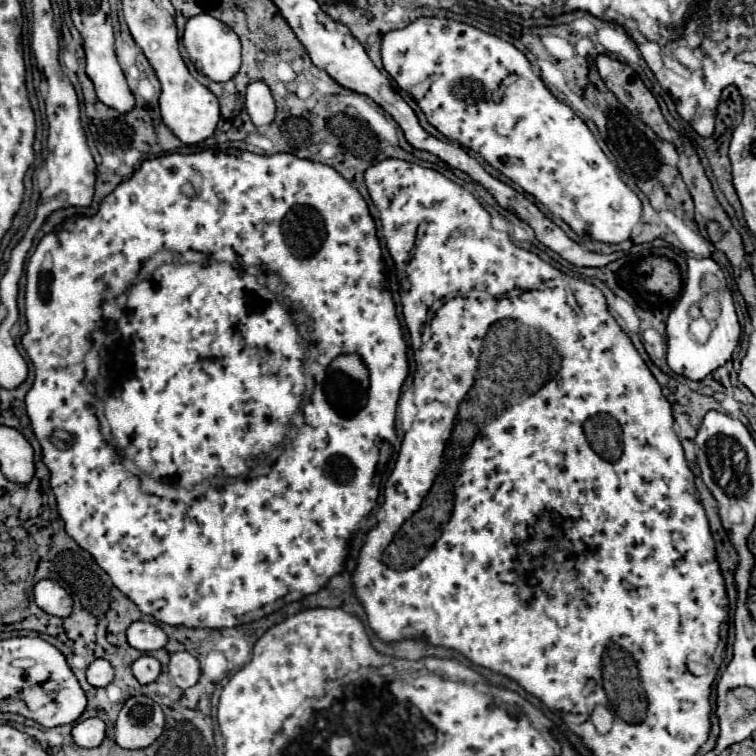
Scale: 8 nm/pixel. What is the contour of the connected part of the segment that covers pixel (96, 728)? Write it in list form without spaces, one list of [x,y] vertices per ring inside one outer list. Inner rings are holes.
[[[98,717],[78,721],[72,729],[72,741],[78,747],[98,747],[104,739],[104,731],[106,731],[106,725]]]

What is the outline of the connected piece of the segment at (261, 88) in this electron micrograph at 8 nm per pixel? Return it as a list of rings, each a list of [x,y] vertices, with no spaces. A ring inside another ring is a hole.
[[[250,81],[248,83],[244,105],[246,105],[246,111],[256,127],[272,123],[274,113],[276,113],[276,105],[274,105],[270,87],[264,81]]]

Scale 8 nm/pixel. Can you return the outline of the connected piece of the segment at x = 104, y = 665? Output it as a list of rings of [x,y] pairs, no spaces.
[[[96,659],[86,671],[86,679],[94,687],[106,687],[114,679],[114,669],[106,659]]]

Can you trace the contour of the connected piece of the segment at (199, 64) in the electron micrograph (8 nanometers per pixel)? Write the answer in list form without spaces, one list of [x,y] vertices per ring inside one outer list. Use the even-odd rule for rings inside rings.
[[[200,13],[200,15],[190,17],[186,21],[182,41],[184,41],[184,47],[186,47],[188,57],[194,63],[194,67],[202,75],[210,77],[212,81],[228,81],[238,73],[238,69],[240,69],[240,39],[230,27],[226,27],[222,21],[214,19],[212,15]]]

